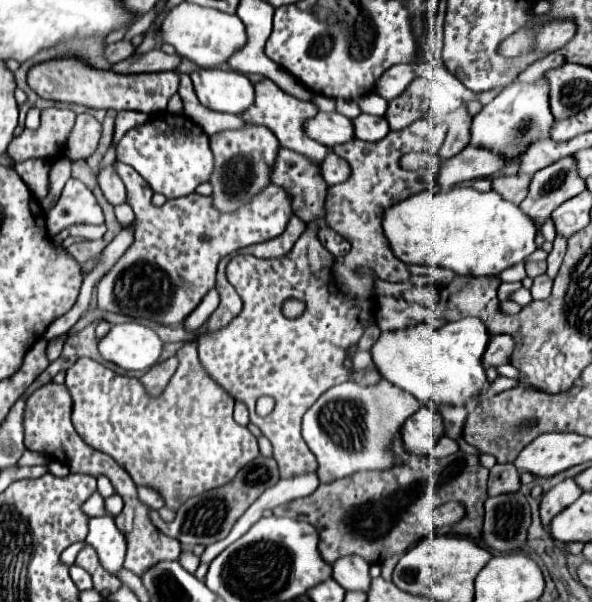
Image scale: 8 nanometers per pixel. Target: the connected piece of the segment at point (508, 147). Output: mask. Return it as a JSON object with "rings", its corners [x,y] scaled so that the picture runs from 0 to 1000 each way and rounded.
{"rings":[[[919,128],[899,145],[861,141],[801,194],[794,241],[834,248],[851,261],[868,264],[872,254],[882,254],[902,228],[926,228],[932,204],[936,204],[936,194],[929,188],[926,138]]]}

